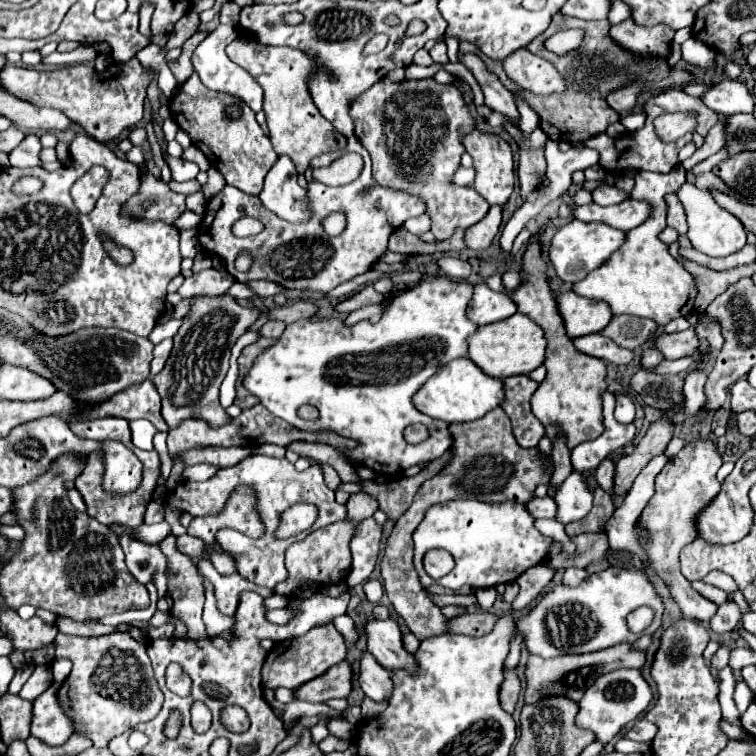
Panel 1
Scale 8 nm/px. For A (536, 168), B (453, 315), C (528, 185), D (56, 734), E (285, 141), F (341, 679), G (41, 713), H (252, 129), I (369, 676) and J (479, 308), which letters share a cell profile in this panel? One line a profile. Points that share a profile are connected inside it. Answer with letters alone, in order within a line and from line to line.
A C
B
D G
E
F
H
I
J

